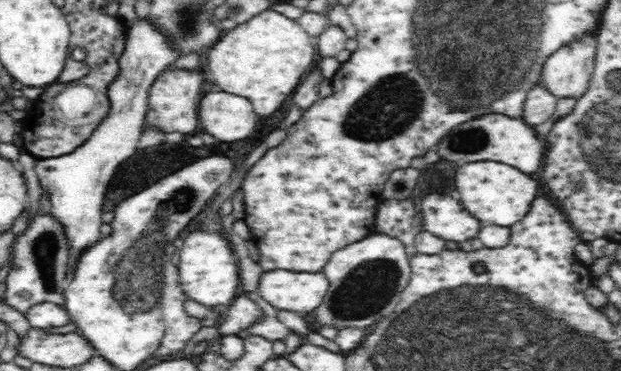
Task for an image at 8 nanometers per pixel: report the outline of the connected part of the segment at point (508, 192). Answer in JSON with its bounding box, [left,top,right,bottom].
[455,161,539,227]

